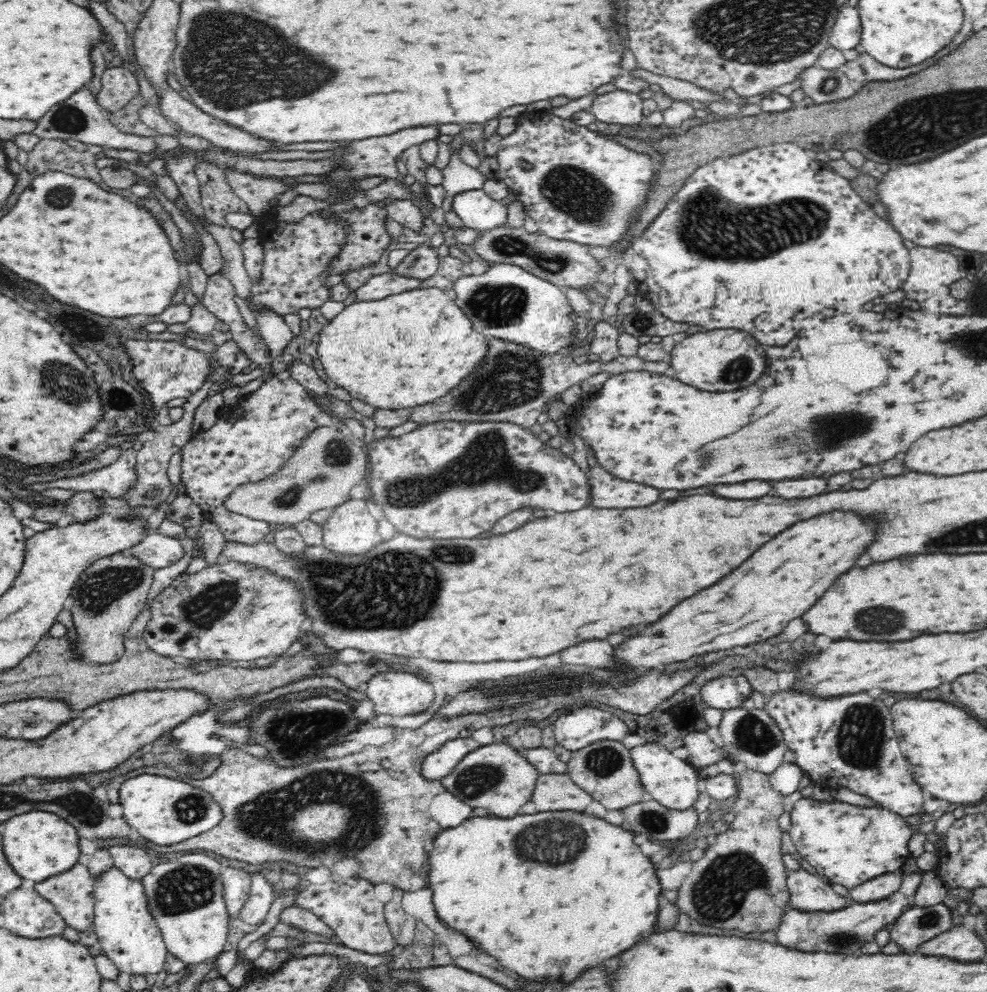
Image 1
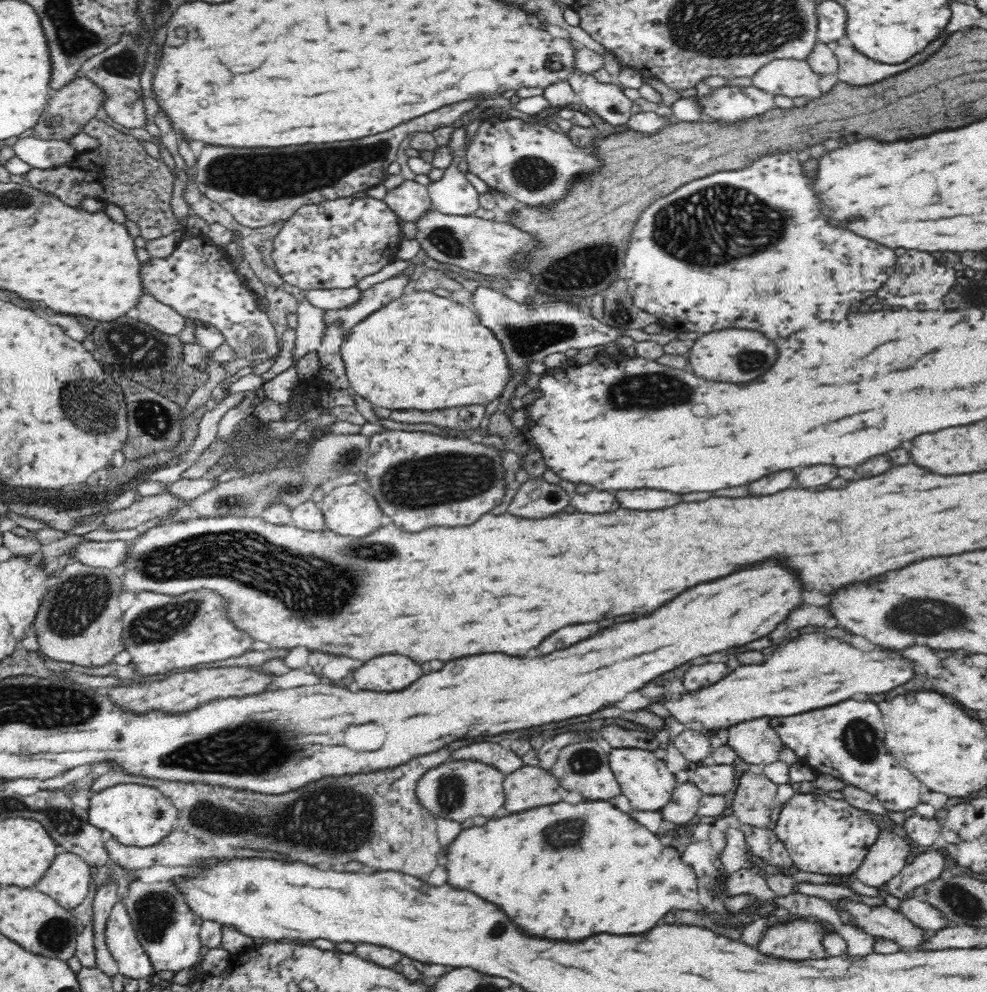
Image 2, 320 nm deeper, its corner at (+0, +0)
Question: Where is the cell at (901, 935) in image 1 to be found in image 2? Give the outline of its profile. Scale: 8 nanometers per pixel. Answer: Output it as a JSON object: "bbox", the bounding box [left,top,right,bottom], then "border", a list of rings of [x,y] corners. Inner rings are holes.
{"bbox":[900,898,947,933],"border":[[[914,898],[900,900],[900,912],[914,926],[926,933],[940,930],[947,926],[947,920],[940,910],[937,910],[932,904],[920,902]]]}

